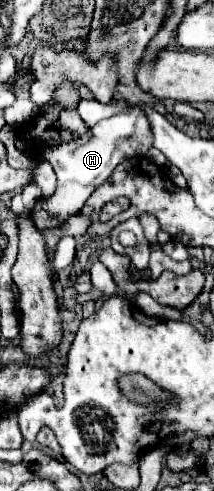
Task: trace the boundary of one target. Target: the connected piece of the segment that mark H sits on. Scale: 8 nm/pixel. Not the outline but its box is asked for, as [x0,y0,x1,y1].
[32,106,154,230]

